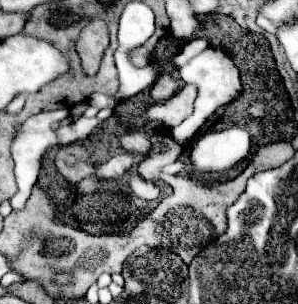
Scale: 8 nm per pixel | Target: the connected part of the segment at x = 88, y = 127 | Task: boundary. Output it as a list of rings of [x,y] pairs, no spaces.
[[[82,116],[75,122],[60,126],[56,130],[56,134],[60,140],[60,145],[66,146],[84,140],[95,128],[105,125],[106,122],[99,120],[97,117],[87,118]]]

